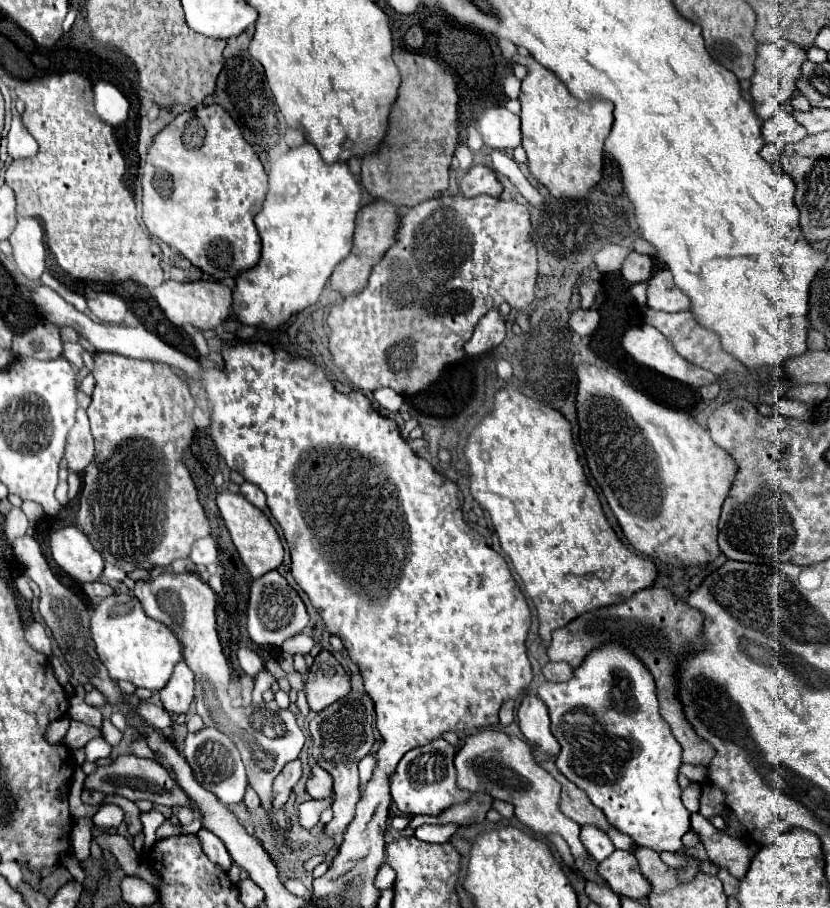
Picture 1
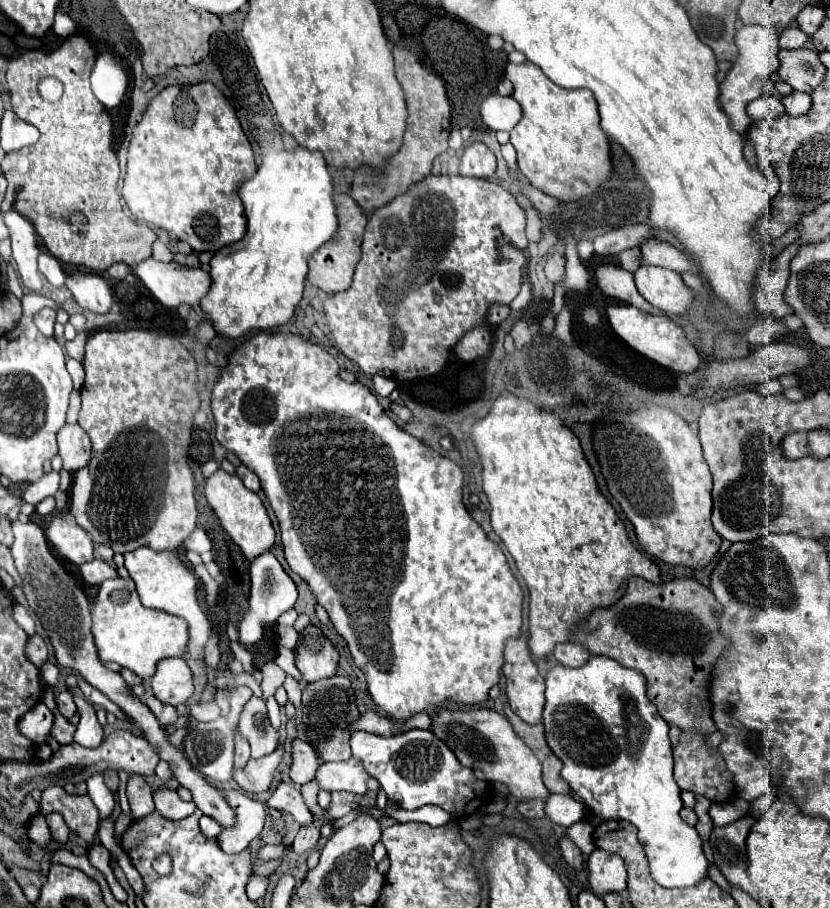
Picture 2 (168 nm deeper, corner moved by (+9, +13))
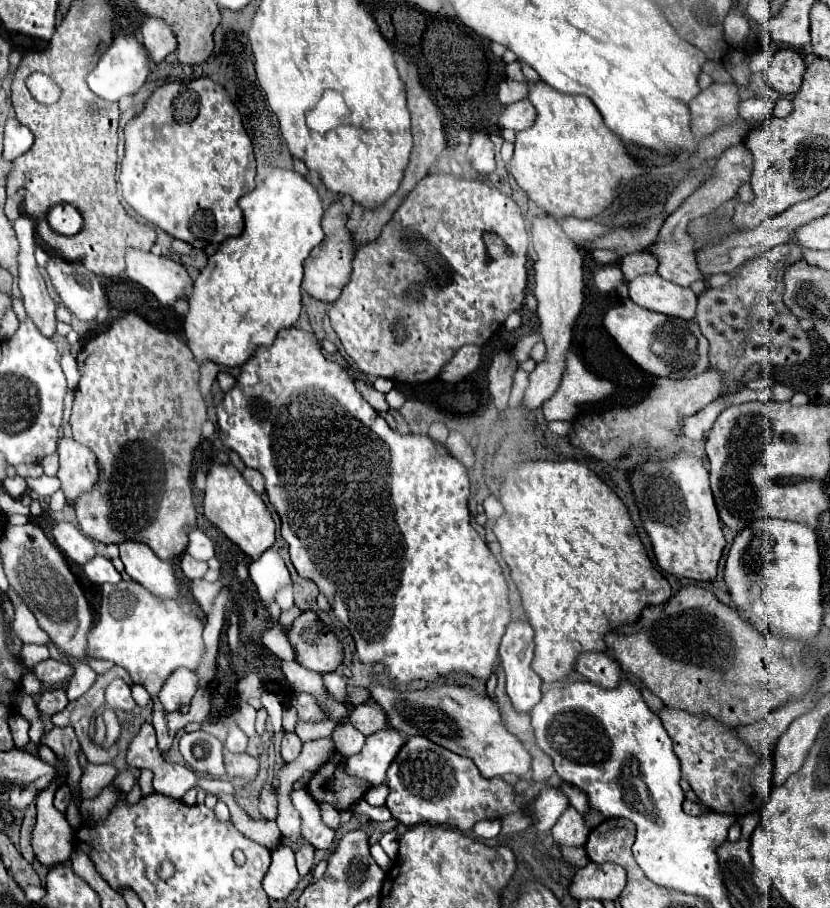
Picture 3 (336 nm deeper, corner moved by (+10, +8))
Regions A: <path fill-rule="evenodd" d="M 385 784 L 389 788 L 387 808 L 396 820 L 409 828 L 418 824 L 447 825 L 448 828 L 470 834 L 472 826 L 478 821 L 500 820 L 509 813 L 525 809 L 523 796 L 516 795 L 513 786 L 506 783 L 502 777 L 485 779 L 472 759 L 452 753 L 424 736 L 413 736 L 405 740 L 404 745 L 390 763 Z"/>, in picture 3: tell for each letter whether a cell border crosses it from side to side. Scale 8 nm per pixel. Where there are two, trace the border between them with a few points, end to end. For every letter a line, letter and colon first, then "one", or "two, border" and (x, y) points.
A: one

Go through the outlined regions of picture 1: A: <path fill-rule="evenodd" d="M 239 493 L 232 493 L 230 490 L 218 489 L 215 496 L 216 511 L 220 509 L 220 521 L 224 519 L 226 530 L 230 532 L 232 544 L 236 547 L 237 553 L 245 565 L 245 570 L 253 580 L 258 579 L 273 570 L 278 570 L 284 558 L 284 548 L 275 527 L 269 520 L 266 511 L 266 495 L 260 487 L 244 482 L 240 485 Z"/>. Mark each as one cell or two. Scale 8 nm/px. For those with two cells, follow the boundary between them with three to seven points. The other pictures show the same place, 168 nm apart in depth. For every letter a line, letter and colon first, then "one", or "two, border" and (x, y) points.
A: two, border (239, 491), (250, 501), (262, 511)

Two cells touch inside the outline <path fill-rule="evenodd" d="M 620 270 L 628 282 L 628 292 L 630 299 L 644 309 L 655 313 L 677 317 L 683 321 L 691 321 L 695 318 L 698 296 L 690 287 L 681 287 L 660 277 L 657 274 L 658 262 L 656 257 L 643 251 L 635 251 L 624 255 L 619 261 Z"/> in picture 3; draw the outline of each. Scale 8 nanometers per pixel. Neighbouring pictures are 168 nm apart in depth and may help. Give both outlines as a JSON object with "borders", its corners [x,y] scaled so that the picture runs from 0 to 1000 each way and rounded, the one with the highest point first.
{"borders":[[[[775,275],[752,281],[746,287],[746,293],[757,311],[769,303],[792,301],[793,289],[790,283]]],[[[792,301],[769,303],[757,309],[759,329],[776,340],[816,349],[823,354],[837,350],[841,326],[831,316],[820,316]]]]}

